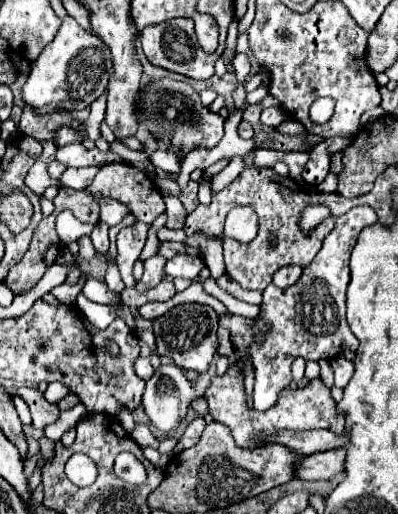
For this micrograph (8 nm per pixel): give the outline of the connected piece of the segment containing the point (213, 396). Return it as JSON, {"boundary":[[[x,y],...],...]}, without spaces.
{"boundary":[[[228,368],[226,374],[214,376],[208,390],[206,390],[206,402],[210,408],[210,414],[216,422],[226,424],[232,430],[232,436],[240,448],[262,448],[264,440],[258,440],[258,436],[272,436],[282,430],[316,430],[326,428],[336,434],[342,434],[346,428],[346,420],[336,410],[336,402],[330,394],[330,388],[322,382],[322,378],[310,380],[304,388],[286,388],[278,402],[266,410],[258,412],[248,408],[246,400],[246,388],[242,374],[236,368]]]}

